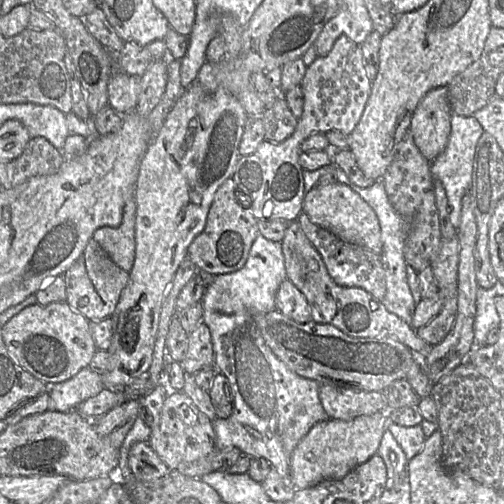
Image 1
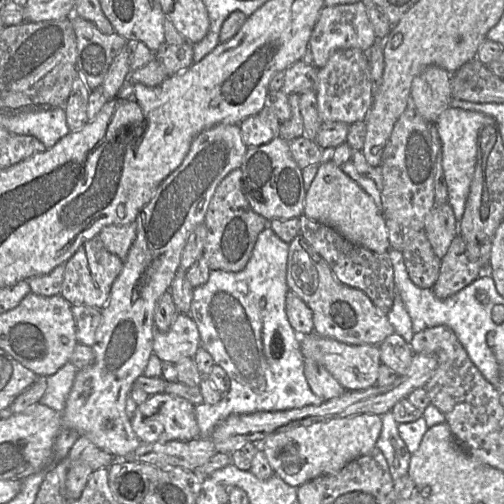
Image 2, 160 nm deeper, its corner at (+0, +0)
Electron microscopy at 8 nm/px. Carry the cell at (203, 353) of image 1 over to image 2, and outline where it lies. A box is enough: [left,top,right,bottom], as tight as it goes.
[153,314,201,363]

